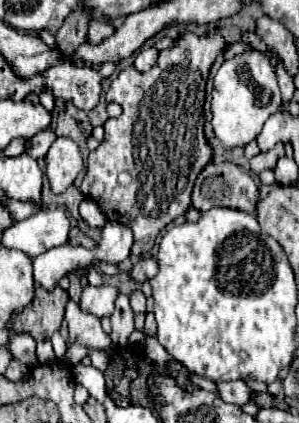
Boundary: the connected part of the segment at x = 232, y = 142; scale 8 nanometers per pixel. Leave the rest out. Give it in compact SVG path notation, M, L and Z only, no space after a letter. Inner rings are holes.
M252 50L248 54L230 58L220 66L214 76L212 92L212 130L226 150L246 146L256 140L266 118L278 110L282 110L282 98L276 72L262 52Z

